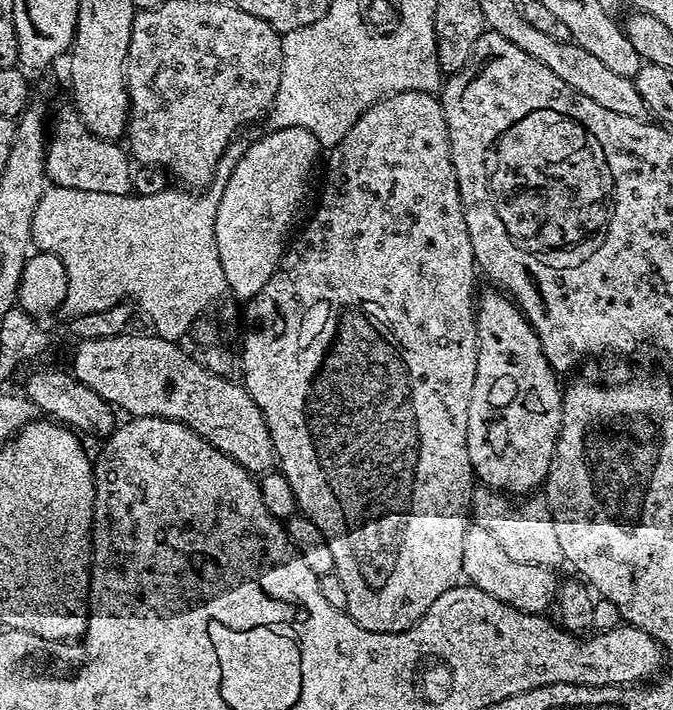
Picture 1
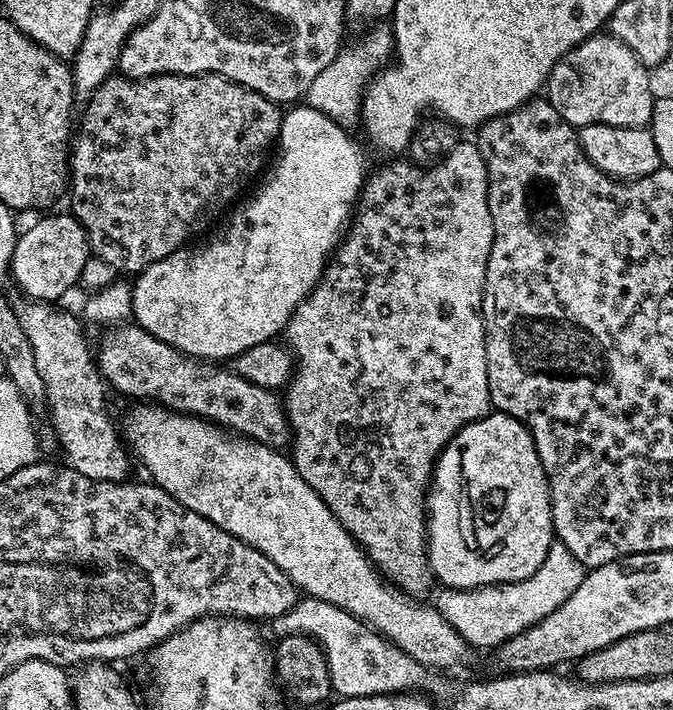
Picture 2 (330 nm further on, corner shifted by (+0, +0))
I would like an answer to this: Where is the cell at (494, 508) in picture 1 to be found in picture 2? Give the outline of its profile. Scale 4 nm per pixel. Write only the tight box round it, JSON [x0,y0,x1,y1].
[434,542,586,650]

